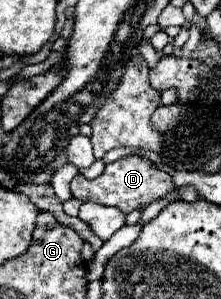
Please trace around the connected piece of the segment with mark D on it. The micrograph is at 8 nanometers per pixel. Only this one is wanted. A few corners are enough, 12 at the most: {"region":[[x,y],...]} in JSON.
{"region":[[142,154],[74,176],[72,196],[126,214],[174,190]]}

